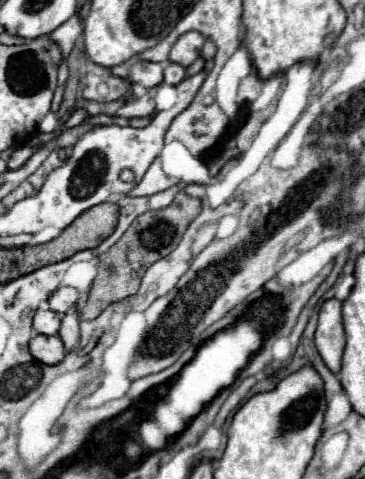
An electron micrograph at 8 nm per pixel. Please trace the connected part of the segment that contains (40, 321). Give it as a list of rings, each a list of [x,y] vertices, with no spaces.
[[[39,309],[33,317],[33,329],[41,335],[57,335],[61,325],[61,315],[51,309]]]

